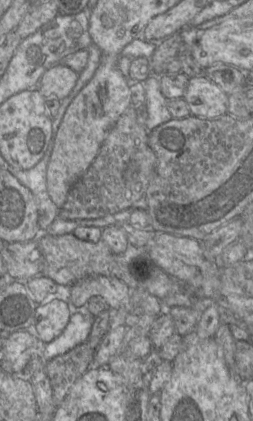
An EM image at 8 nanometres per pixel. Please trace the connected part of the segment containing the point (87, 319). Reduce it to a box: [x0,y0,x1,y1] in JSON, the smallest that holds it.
[42,310,93,361]

